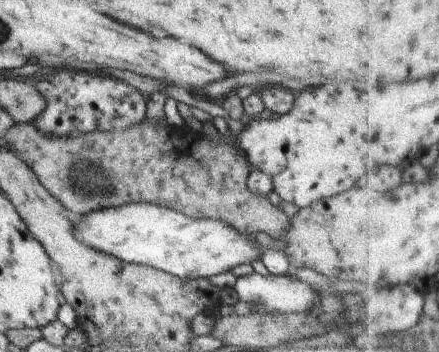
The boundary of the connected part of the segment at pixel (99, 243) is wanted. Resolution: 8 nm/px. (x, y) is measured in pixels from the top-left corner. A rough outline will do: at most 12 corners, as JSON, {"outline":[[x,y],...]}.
{"outline":[[155,204],[90,210],[76,242],[188,281],[260,259],[232,226]]}

